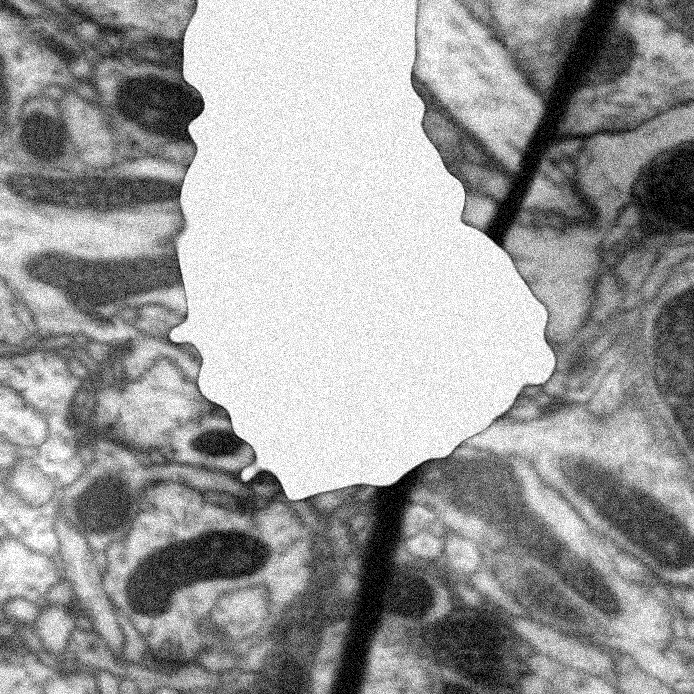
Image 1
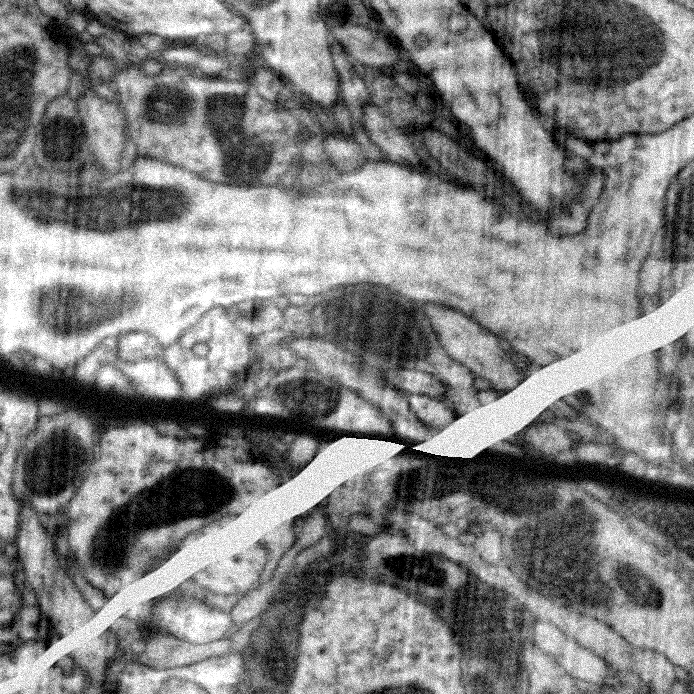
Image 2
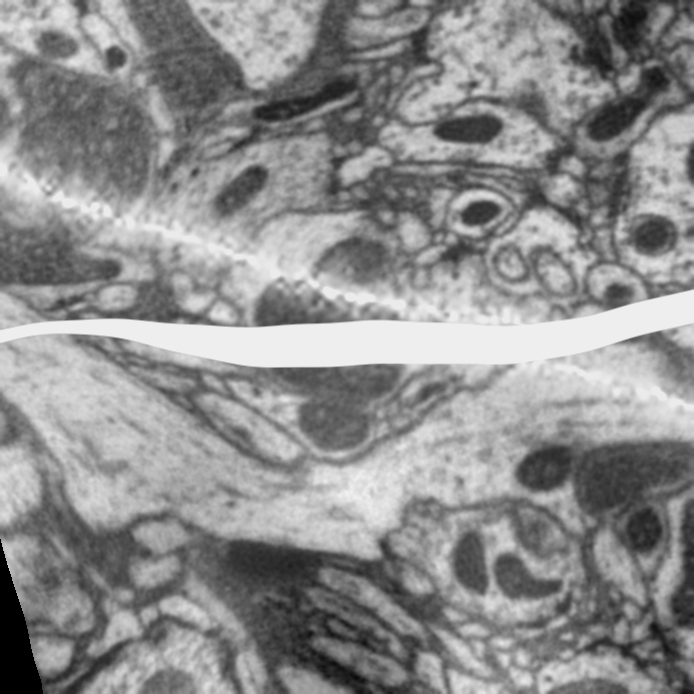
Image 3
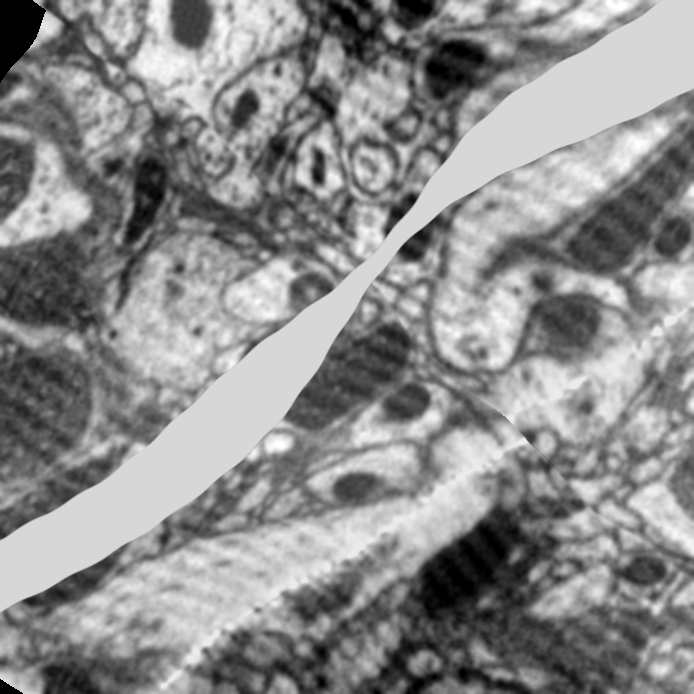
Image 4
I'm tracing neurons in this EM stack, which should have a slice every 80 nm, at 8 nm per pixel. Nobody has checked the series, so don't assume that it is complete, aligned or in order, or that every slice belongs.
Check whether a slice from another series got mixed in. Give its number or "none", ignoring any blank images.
none

